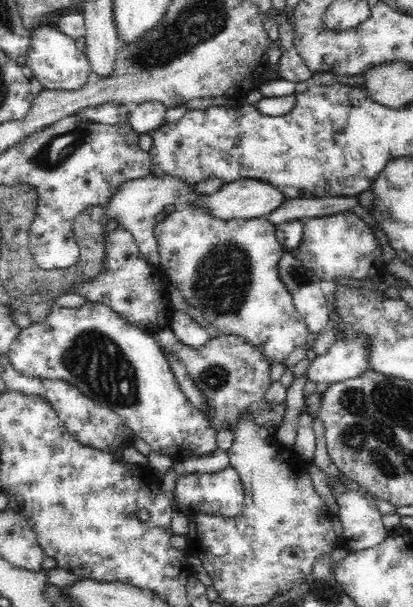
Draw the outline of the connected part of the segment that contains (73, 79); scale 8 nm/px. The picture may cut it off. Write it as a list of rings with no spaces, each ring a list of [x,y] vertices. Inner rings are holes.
[[[38,24],[32,29],[30,44],[26,53],[26,64],[30,67],[37,81],[41,82],[43,89],[64,88],[73,91],[86,82],[91,72],[91,64],[86,52],[75,46],[75,39],[62,32],[57,26],[51,24]]]

